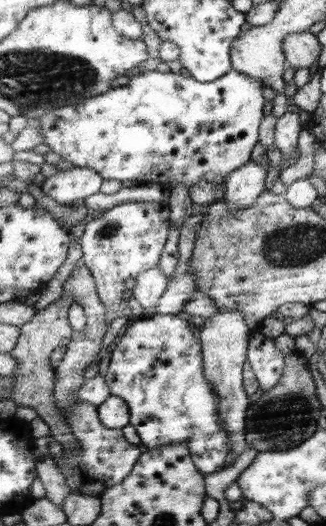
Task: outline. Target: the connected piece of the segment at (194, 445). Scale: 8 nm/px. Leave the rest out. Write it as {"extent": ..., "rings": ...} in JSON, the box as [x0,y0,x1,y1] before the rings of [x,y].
{"extent":[105,314,229,473],"rings":[[[155,314],[150,318],[132,318],[128,327],[123,335],[121,335],[116,342],[115,347],[111,353],[110,363],[105,379],[106,385],[108,385],[110,393],[112,395],[121,397],[126,405],[129,407],[130,417],[129,424],[136,428],[137,434],[140,436],[141,442],[148,449],[156,449],[170,444],[186,444],[187,448],[191,451],[194,463],[202,473],[214,473],[221,471],[226,461],[226,455],[229,451],[229,433],[221,424],[220,413],[217,412],[218,395],[214,393],[213,386],[209,384],[209,381],[205,378],[204,374],[204,353],[202,353],[201,345],[201,329],[198,326],[194,326],[188,320],[180,319],[176,315],[158,315]]]}

